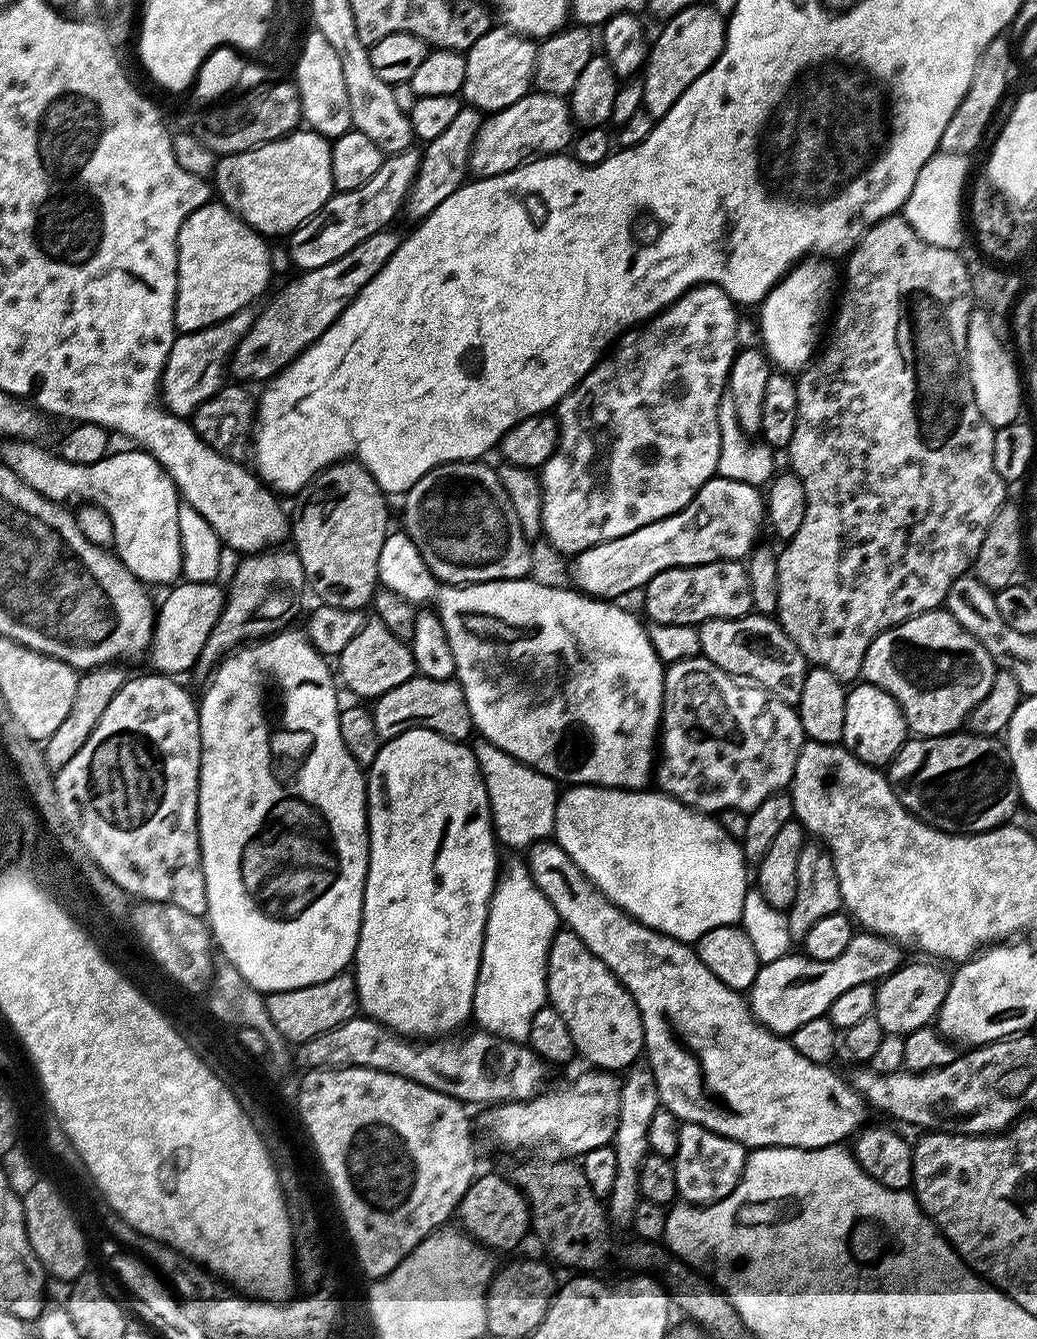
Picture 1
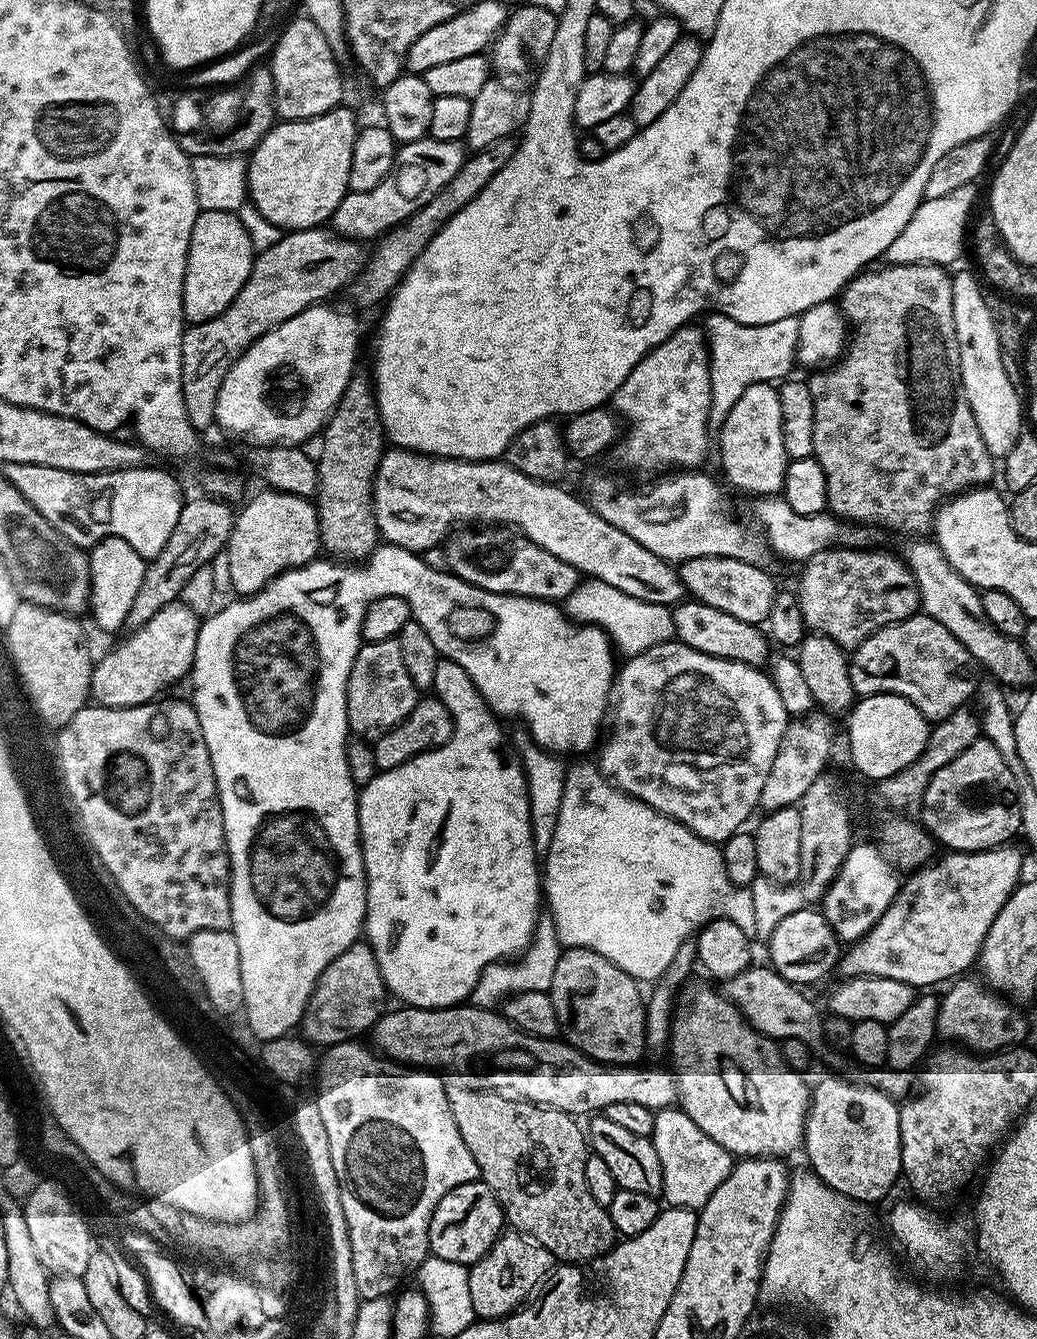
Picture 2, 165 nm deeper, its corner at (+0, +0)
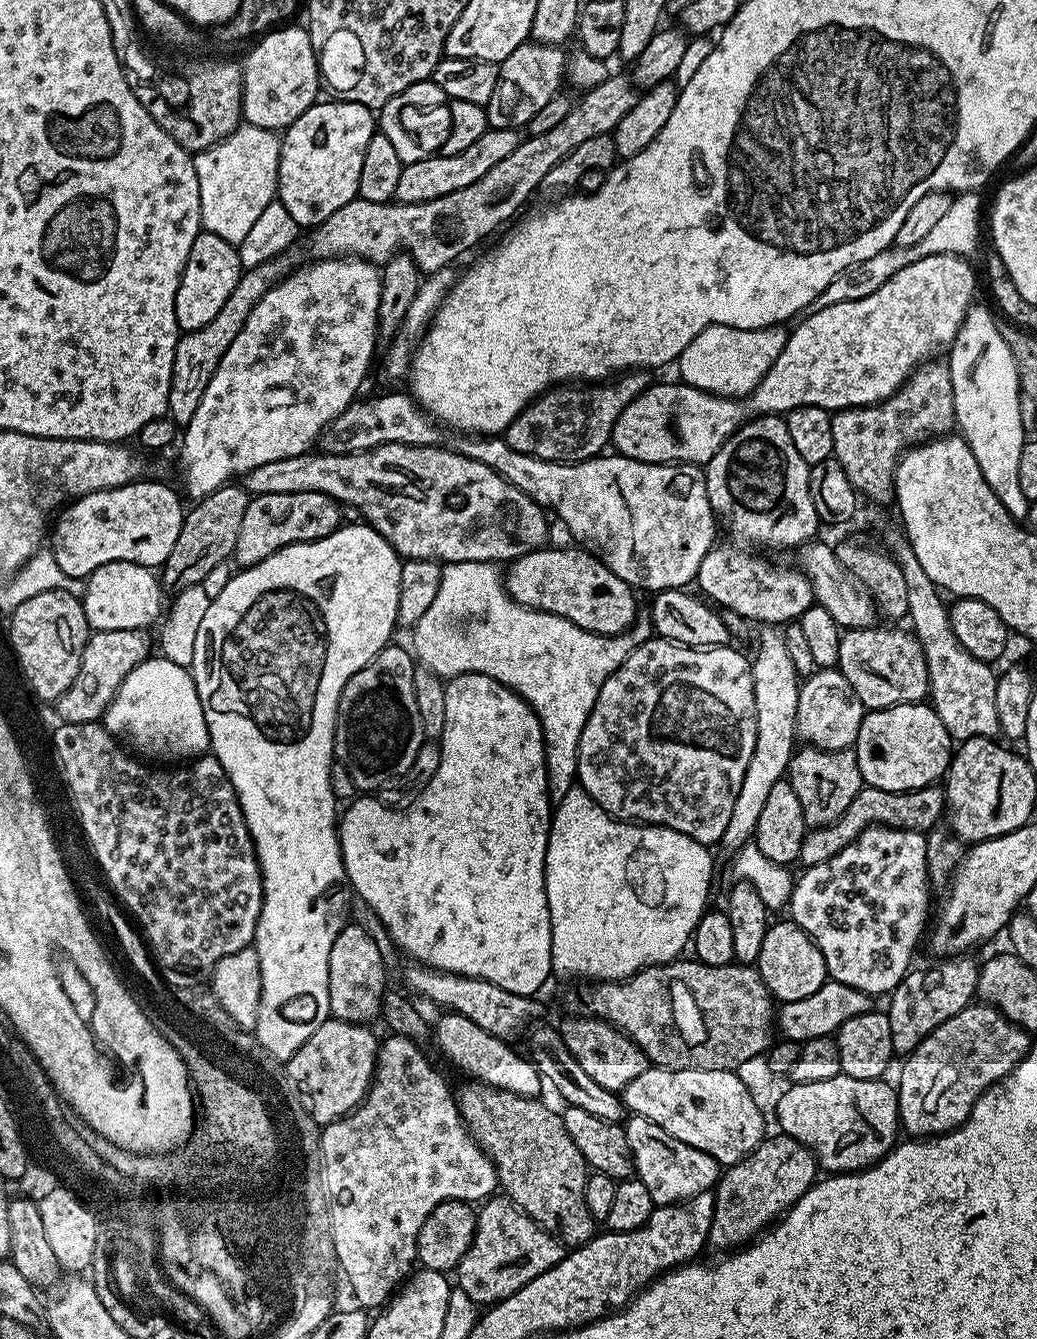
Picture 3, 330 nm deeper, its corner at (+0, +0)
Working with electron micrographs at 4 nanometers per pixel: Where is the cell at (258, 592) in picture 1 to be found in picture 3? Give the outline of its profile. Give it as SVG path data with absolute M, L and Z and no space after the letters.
M321 492L252 496L246 506L246 514L242 514L234 560L240 563L241 569L253 568L255 564L286 546L326 538L334 529L341 527L340 511L342 508L338 501Z

